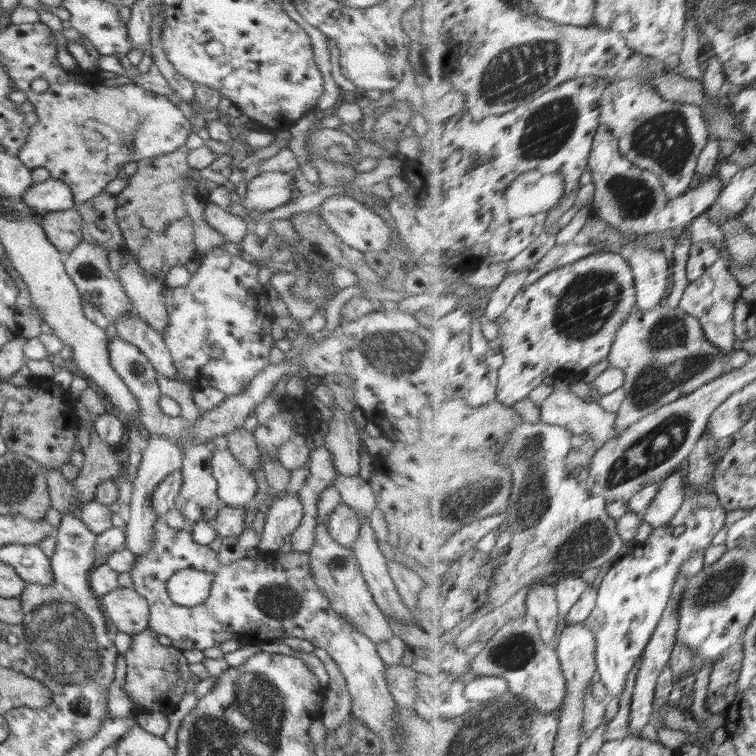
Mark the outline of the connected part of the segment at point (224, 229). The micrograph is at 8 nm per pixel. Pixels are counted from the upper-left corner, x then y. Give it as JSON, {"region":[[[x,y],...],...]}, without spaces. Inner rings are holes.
{"region":[[[205,204],[204,215],[208,225],[233,244],[241,246],[242,240],[249,233],[250,227],[244,224],[242,217],[231,214],[217,204]]]}

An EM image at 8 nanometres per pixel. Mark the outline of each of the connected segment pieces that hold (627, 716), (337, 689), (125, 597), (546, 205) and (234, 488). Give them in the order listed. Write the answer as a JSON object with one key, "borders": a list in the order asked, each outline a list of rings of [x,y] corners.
{"borders":[[[[642,654],[642,656],[638,658],[638,662],[636,662],[636,666],[634,666],[634,670],[632,670],[632,674],[630,674],[630,678],[628,678],[628,690],[620,696],[620,710],[618,714],[613,718],[612,724],[608,725],[608,731],[606,731],[608,741],[620,740],[630,736],[634,691],[643,656]]],[[[314,648],[314,655],[317,656],[324,664],[329,675],[329,689],[325,692],[325,698],[322,709],[322,722],[326,727],[327,733],[336,731],[337,728],[351,714],[352,697],[348,692],[346,680],[340,672],[340,668],[324,648]]],[[[118,587],[102,595],[102,606],[116,629],[138,635],[149,628],[149,606],[144,596],[132,587]]],[[[524,172],[506,192],[510,214],[540,214],[556,207],[564,196],[564,178],[558,173]]],[[[213,448],[211,476],[217,483],[217,496],[223,506],[240,507],[252,505],[258,491],[252,477],[228,450]]]]}

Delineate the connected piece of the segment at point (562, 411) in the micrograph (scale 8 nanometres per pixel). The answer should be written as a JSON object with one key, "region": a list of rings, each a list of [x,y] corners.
{"region":[[[566,380],[556,384],[556,392],[551,394],[542,406],[541,421],[544,423],[562,426],[568,428],[576,436],[586,435],[595,439],[597,445],[611,442],[614,438],[618,438],[620,434],[616,434],[617,413],[609,412],[603,408],[603,405],[591,398],[580,398],[578,394],[574,394],[570,389],[571,385]]]}

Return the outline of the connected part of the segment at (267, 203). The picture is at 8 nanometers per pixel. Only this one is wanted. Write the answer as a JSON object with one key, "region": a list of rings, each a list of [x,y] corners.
{"region":[[[262,172],[250,179],[241,204],[246,212],[267,212],[292,200],[294,176],[290,172]]]}

